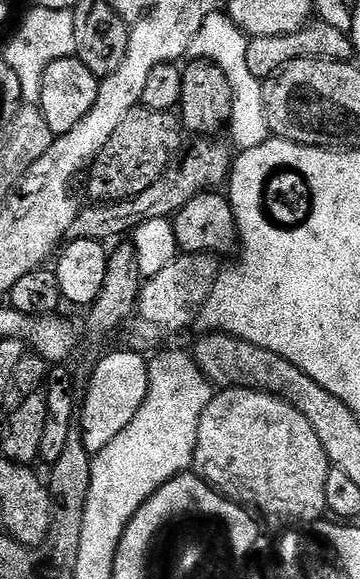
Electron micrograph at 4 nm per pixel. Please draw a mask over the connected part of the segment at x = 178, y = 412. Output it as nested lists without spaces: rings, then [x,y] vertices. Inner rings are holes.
[[[169,349],[154,359],[150,358],[148,364],[149,388],[139,413],[135,413],[131,425],[127,425],[111,445],[96,452],[91,459],[91,477],[96,481],[96,490],[108,491],[114,487],[131,501],[136,500],[136,495],[144,496],[156,491],[161,484],[182,474],[183,469],[192,464],[193,451],[197,447],[194,433],[215,394],[213,384],[197,367],[192,354],[179,357],[179,349]],[[177,363],[181,363],[181,387],[175,387]]]

